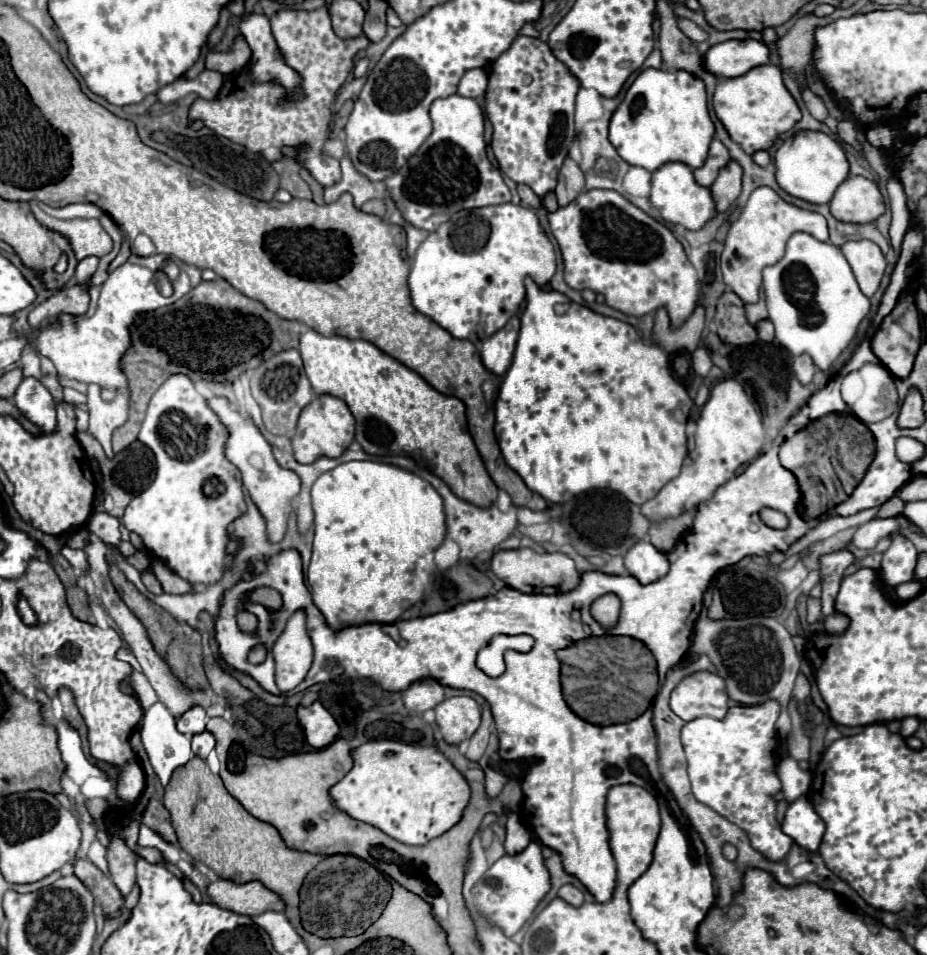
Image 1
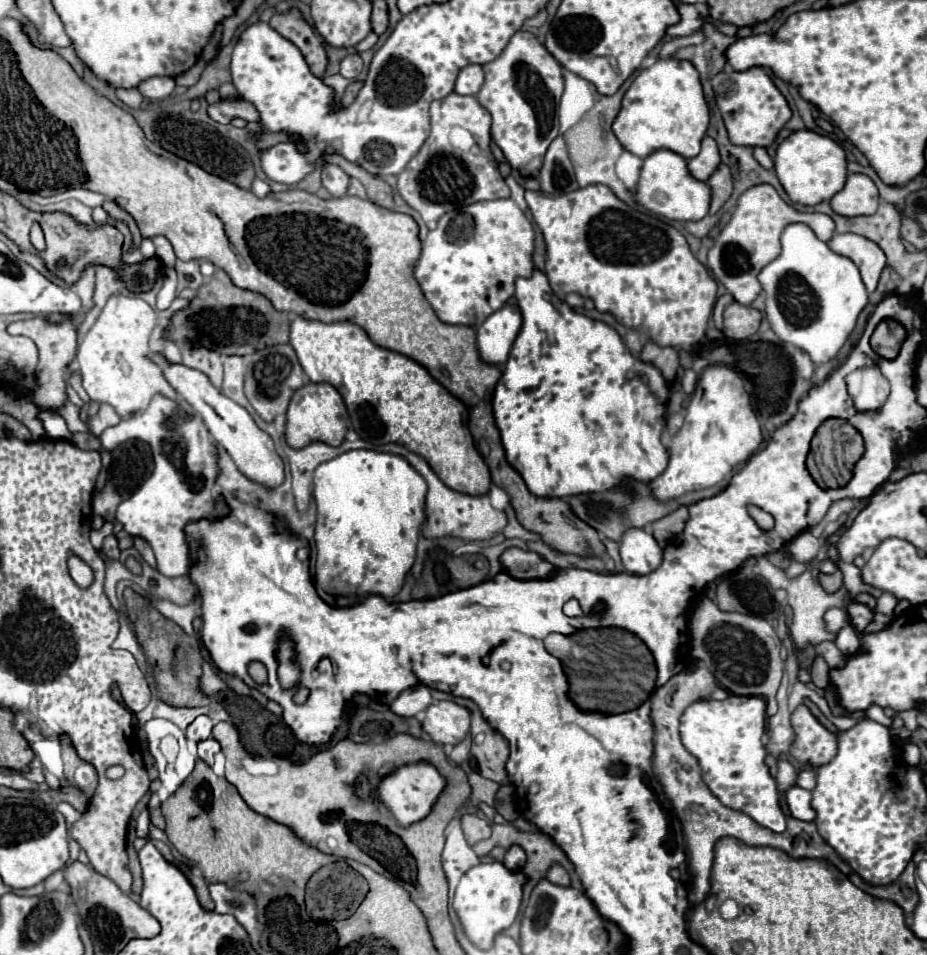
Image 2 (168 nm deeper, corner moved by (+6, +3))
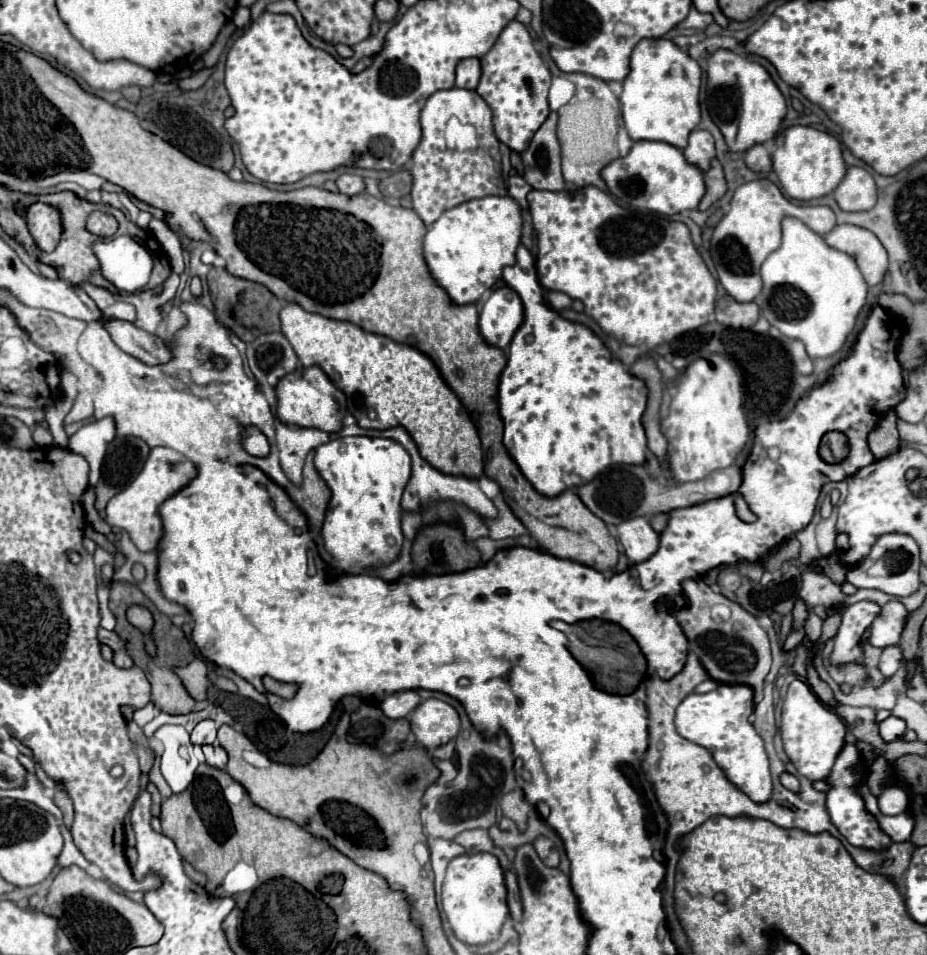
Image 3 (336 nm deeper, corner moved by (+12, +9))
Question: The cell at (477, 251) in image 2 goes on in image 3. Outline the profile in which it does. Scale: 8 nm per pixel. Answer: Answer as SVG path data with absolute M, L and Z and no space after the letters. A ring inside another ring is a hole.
M482 197L452 207L430 225L424 237L424 257L432 277L448 291L454 303L466 305L494 285L506 265L516 261L522 213L512 197Z

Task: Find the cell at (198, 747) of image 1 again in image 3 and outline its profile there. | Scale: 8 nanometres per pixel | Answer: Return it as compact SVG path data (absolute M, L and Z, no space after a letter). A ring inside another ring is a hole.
M204 745L202 747L204 755L206 755L206 763L210 763L212 767L226 767L226 751L222 747L216 747L216 745Z

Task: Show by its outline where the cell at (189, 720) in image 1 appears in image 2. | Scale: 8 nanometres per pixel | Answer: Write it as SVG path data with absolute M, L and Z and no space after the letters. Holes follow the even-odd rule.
M198 715L188 727L186 727L186 737L192 739L192 741L202 741L202 739L208 739L210 733L212 733L212 721L210 717L206 715Z

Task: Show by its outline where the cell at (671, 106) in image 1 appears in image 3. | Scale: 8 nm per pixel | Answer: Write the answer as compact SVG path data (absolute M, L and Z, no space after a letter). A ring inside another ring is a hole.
M642 39L632 51L630 71L622 85L624 85L624 89L620 93L622 119L624 119L624 127L630 135L630 139L634 139L634 141L640 141L640 139L664 141L664 143L684 149L688 143L690 131L696 129L700 123L700 103L698 103L700 65L670 39Z

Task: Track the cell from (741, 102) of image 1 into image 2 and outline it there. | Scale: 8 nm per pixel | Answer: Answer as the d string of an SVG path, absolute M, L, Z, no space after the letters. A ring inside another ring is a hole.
M752 67L748 71L720 71L712 79L714 97L722 113L728 137L734 145L742 147L768 147L776 139L778 131L790 121L792 111L788 101L772 83L762 67Z

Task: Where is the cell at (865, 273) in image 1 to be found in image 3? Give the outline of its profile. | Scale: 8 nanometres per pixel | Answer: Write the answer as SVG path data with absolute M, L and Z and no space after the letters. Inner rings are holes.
M836 225L830 233L824 235L824 241L830 247L848 253L856 261L870 287L878 285L884 279L888 271L888 255L872 231L856 225Z

